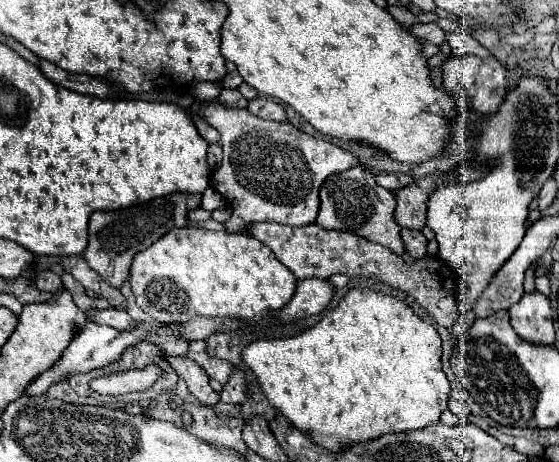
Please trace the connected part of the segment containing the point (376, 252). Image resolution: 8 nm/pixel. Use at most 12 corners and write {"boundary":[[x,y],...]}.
{"boundary":[[256,223],[296,279],[344,273],[410,295],[434,321],[460,313],[458,275],[438,257],[316,223]]}

